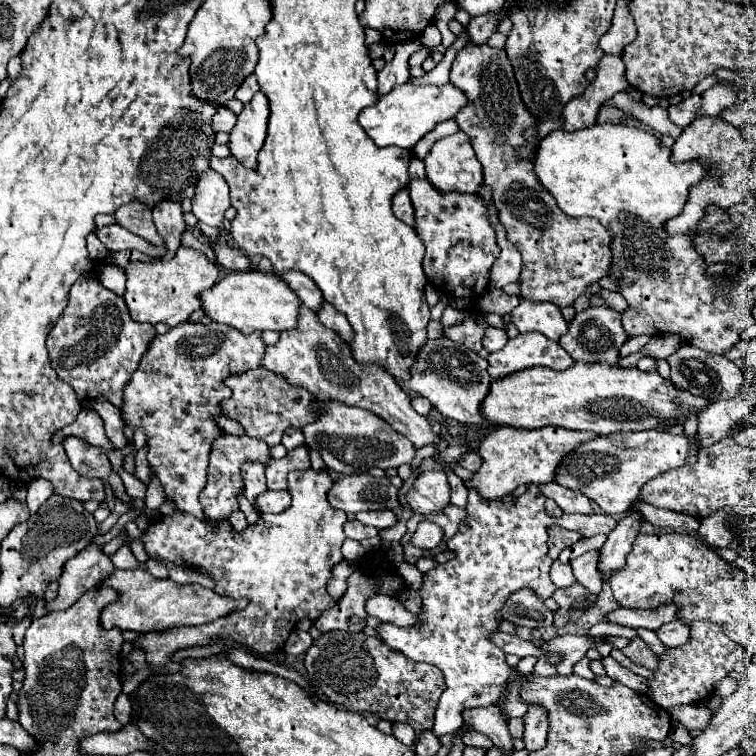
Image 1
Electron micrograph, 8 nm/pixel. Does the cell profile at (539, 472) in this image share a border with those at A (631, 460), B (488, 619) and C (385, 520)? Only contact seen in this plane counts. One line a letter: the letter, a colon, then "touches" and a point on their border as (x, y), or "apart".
A: touches (570, 452)
B: touches (484, 496)
C: apart

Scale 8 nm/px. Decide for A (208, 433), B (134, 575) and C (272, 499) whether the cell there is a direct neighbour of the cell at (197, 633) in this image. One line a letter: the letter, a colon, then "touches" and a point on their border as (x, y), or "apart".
A: touches (199, 519)
B: touches (207, 622)
C: touches (284, 509)

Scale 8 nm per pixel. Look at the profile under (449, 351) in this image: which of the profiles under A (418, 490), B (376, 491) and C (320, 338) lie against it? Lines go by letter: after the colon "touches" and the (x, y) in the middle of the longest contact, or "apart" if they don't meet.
A: apart
B: apart
C: touches (400, 386)

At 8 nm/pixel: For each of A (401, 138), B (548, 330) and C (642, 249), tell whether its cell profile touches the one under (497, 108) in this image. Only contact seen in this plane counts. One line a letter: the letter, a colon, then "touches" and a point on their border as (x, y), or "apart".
A: touches (464, 94)
B: touches (542, 300)
C: touches (568, 214)

